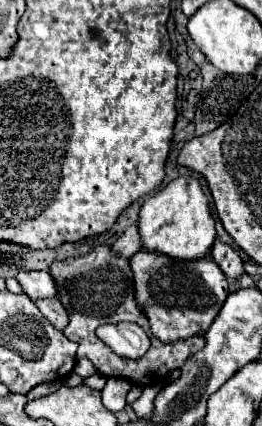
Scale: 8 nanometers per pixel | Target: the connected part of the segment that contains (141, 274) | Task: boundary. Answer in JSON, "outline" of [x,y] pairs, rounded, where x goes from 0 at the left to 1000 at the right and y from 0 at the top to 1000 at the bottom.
{"outline":[[[527,589],[511,603],[496,603],[496,627],[511,646],[519,711],[534,730],[565,744],[580,786],[618,805],[664,805],[740,786],[779,786],[832,730],[847,725],[855,702],[870,697],[870,660],[832,631],[832,622],[809,613],[809,603],[786,603],[771,613],[649,613],[641,603],[603,603],[595,594]]]}

